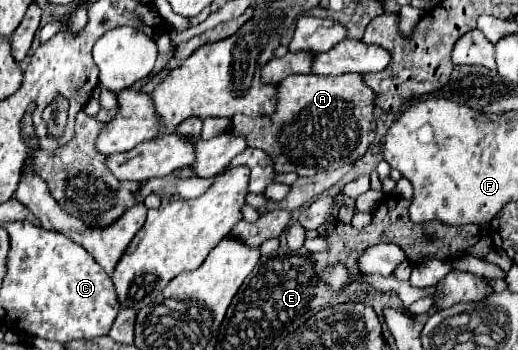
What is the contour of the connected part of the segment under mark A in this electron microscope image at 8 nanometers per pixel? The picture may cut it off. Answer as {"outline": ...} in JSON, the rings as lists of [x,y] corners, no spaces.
{"outline":[[[298,74],[298,76],[288,76],[284,78],[284,82],[278,84],[274,114],[256,118],[236,114],[232,118],[234,130],[230,128],[230,134],[242,136],[250,148],[264,150],[274,164],[274,172],[296,172],[298,176],[314,176],[324,170],[336,170],[364,156],[364,152],[368,150],[368,146],[374,142],[376,136],[376,122],[372,108],[374,108],[374,94],[372,90],[368,90],[368,86],[364,86],[364,80],[358,74],[342,74],[332,78]]]}

